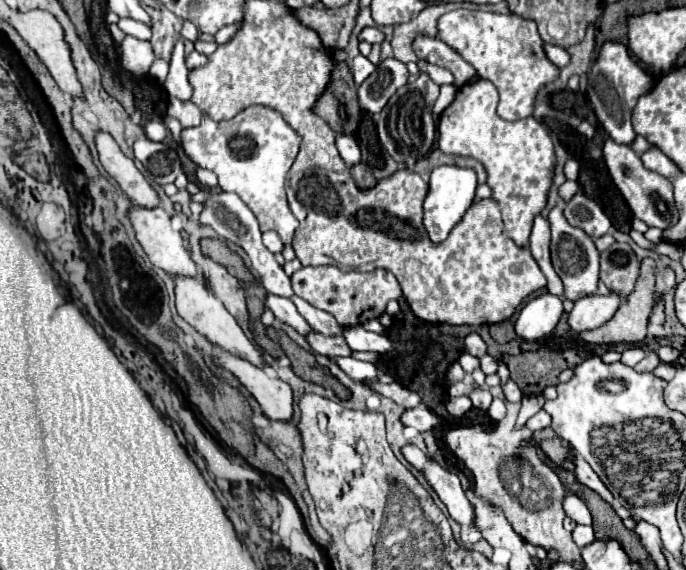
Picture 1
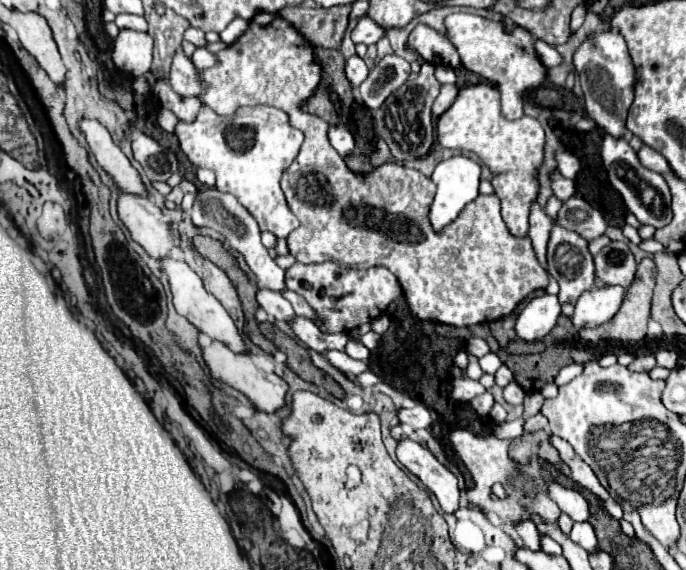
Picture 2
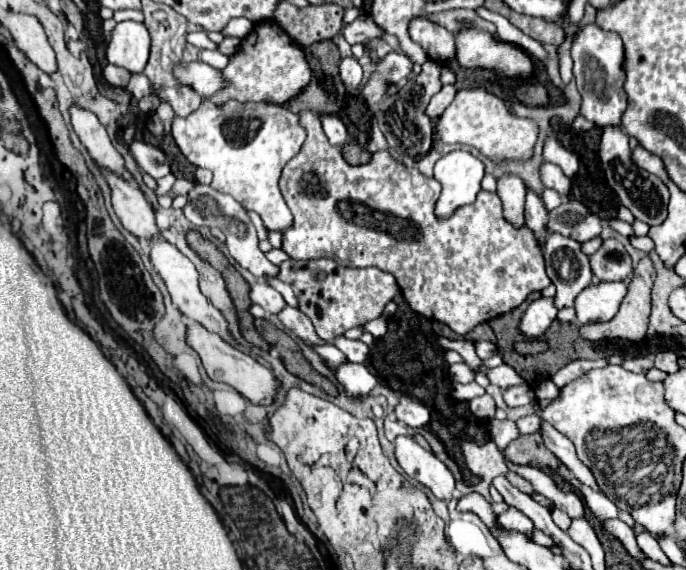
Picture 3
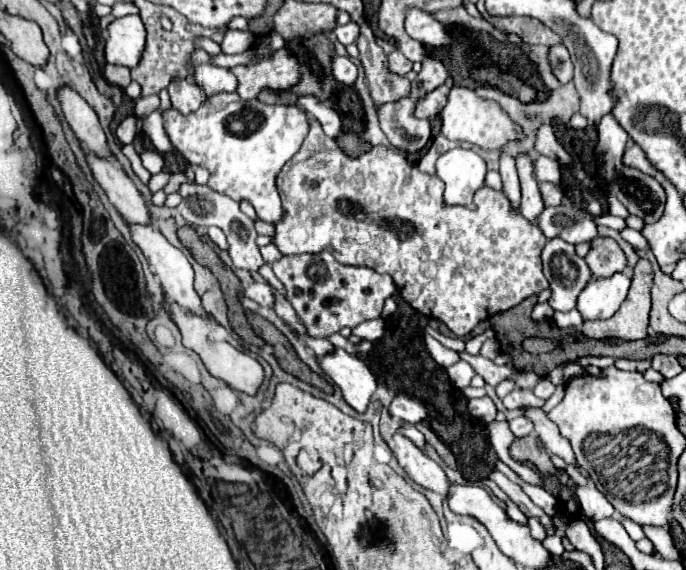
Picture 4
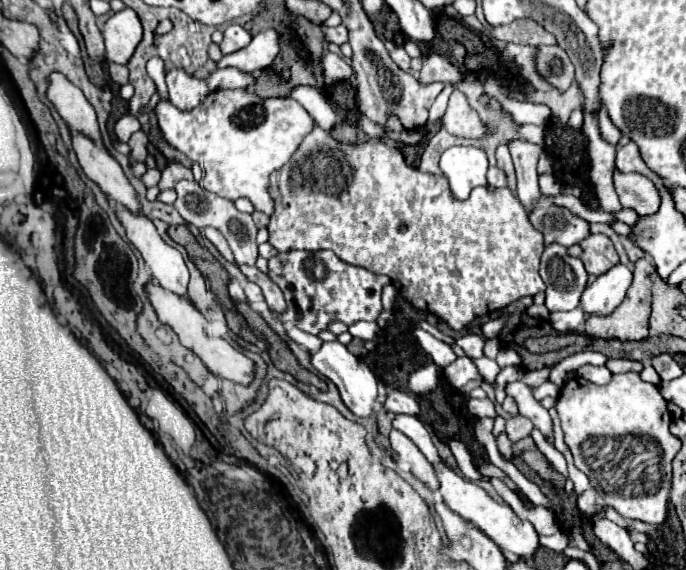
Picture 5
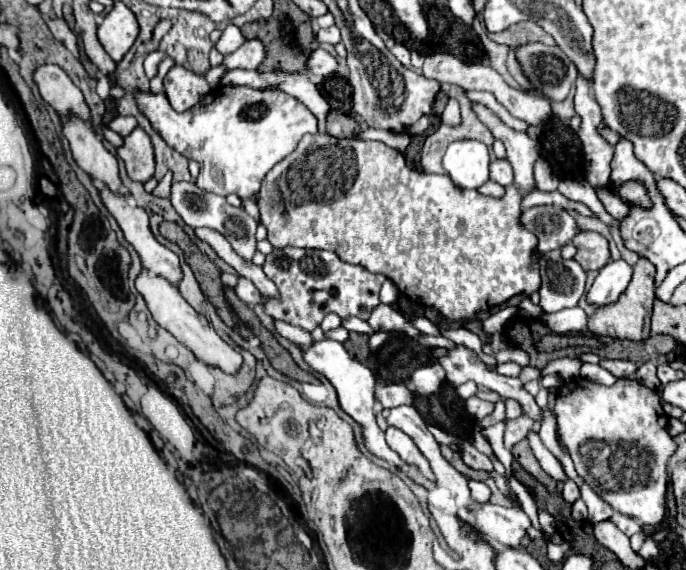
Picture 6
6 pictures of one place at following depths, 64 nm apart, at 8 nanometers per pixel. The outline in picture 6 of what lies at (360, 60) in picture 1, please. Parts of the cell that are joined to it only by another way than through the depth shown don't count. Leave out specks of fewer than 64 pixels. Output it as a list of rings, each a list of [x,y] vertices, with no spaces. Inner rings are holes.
[[[312,54],[308,58],[308,70],[312,76],[320,76],[320,78],[330,78],[336,76],[340,70],[338,60],[332,54]]]

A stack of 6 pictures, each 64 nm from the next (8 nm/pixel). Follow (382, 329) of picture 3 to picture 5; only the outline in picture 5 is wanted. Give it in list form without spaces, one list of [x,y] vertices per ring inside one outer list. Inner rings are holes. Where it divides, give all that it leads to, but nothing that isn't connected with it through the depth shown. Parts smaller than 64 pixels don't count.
[[[356,322],[350,326],[348,332],[360,340],[374,340],[380,332],[380,326],[376,322]]]

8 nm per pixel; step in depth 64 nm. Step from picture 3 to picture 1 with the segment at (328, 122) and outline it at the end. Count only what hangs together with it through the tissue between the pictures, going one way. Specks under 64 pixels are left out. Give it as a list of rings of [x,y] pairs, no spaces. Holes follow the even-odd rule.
[[[344,134],[336,136],[336,146],[338,146],[338,152],[340,152],[340,156],[344,158],[344,162],[348,166],[360,164],[360,158],[362,158],[360,148],[358,148],[358,144],[356,144],[356,140],[352,136],[344,136]]]

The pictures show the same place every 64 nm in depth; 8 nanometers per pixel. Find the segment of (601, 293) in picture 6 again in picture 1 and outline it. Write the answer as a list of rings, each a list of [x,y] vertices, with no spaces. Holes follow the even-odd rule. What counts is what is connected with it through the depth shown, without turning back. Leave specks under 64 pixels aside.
[[[608,294],[608,296],[584,296],[574,302],[574,310],[568,314],[568,326],[574,332],[584,332],[584,330],[594,330],[606,324],[618,310],[620,306],[620,296],[618,294]]]

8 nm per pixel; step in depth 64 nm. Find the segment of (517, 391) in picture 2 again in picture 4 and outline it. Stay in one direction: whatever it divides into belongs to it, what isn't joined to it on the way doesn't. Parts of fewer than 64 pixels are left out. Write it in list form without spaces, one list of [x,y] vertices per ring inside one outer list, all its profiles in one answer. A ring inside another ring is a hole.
[[[514,388],[514,390],[504,398],[504,406],[506,406],[508,410],[522,408],[522,406],[534,406],[536,398],[537,407],[542,407],[546,401],[532,394],[532,390],[526,390],[526,388]]]

